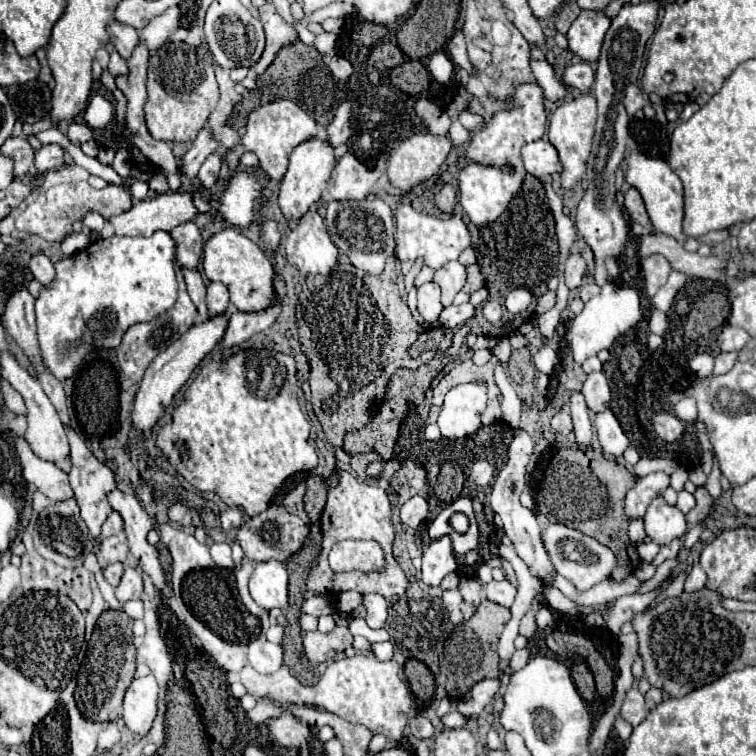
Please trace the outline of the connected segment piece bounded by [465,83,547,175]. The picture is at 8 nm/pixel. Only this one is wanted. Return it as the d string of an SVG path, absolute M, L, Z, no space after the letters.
M527 83L517 87L515 97L513 97L515 109L509 111L499 111L487 121L479 131L475 131L473 141L467 145L467 157L476 163L485 166L512 167L515 171L527 172L523 167L523 161L519 151L525 143L531 143L535 139L541 139L545 133L545 107L543 107L543 91L537 83Z

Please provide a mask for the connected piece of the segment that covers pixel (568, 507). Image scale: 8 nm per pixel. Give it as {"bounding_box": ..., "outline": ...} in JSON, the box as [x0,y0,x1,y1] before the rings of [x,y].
{"bounding_box":[537,449,641,579],"outline":[[[561,449],[551,459],[541,491],[537,495],[537,509],[541,515],[553,519],[553,523],[569,525],[597,541],[613,547],[617,557],[621,559],[617,571],[613,571],[613,579],[623,579],[631,575],[635,565],[641,561],[635,545],[631,547],[627,535],[627,517],[623,511],[625,493],[635,485],[633,475],[613,459],[605,459],[595,449]]]}

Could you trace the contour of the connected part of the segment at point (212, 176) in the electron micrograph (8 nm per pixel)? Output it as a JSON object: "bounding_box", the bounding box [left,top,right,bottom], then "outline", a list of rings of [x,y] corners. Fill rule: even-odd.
{"bounding_box":[199,149,223,187],"outline":[[[217,149],[213,155],[209,155],[207,159],[205,159],[205,163],[201,165],[201,169],[199,169],[199,181],[201,181],[201,185],[205,185],[205,187],[213,187],[215,183],[217,183],[217,179],[219,179],[219,169],[221,169],[221,155],[223,155],[223,151],[221,149]]]}

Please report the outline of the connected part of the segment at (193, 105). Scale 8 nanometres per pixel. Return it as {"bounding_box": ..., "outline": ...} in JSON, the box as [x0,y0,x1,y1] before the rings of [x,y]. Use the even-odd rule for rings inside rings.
{"bounding_box":[145,41,219,143],"outline":[[[183,41],[177,43],[165,43],[157,55],[149,57],[149,69],[147,69],[147,101],[145,101],[145,121],[147,129],[155,139],[161,141],[175,141],[185,143],[193,141],[199,133],[199,129],[207,123],[211,111],[215,109],[219,101],[219,85],[215,81],[215,63],[211,63],[213,55],[207,47],[189,47]]]}

